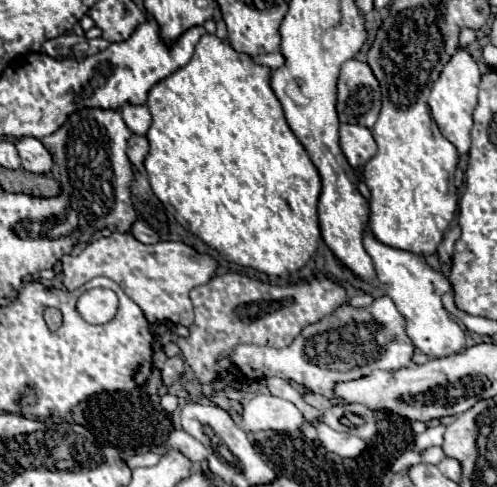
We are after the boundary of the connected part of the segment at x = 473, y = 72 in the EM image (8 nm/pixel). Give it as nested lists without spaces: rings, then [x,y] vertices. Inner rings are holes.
[[[458,45],[456,53],[450,57],[446,67],[442,69],[438,81],[432,87],[428,105],[432,115],[442,131],[442,135],[458,149],[458,153],[468,153],[470,149],[470,129],[472,129],[472,111],[478,105],[478,85],[480,85],[480,69],[474,57]]]

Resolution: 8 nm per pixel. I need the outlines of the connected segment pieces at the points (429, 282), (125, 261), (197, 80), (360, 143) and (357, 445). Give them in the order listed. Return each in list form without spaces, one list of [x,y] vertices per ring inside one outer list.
[[[370,231],[364,233],[364,247],[372,257],[380,289],[394,301],[402,317],[406,319],[406,335],[428,357],[448,357],[466,349],[466,335],[456,321],[448,317],[442,305],[442,295],[450,291],[448,279],[426,265],[422,255],[388,247],[380,243]]]
[[[114,231],[108,237],[92,241],[80,255],[62,257],[62,275],[68,291],[82,287],[92,277],[104,275],[116,281],[122,291],[136,301],[136,305],[146,313],[150,323],[172,321],[190,327],[194,321],[192,301],[188,297],[190,289],[210,281],[216,275],[218,261],[206,253],[198,253],[194,247],[180,241],[162,241],[156,245],[144,245],[130,233]]]
[[[206,33],[194,51],[194,57],[190,59],[190,63],[186,63],[184,67],[180,67],[178,71],[174,71],[172,75],[168,75],[166,79],[162,79],[160,83],[156,83],[150,93],[148,93],[148,109],[152,113],[152,125],[146,133],[146,139],[150,143],[150,151],[144,159],[146,171],[148,171],[148,179],[152,185],[154,195],[162,201],[162,205],[166,207],[168,213],[172,213],[176,217],[176,221],[192,231],[194,235],[198,235],[204,243],[208,243],[210,247],[214,247],[216,251],[220,251],[228,261],[234,261],[238,265],[244,267],[254,267],[266,275],[286,275],[292,273],[296,269],[300,269],[304,263],[308,263],[308,259],[312,257],[312,253],[318,247],[320,241],[320,227],[318,227],[318,213],[316,213],[316,205],[318,205],[318,195],[320,195],[320,175],[316,171],[316,167],[312,165],[306,149],[302,147],[302,143],[294,137],[292,129],[288,127],[284,113],[282,113],[282,105],[278,101],[278,97],[274,95],[272,87],[270,87],[270,75],[272,69],[254,63],[254,59],[246,53],[238,53],[234,51],[228,43],[224,43],[224,39]]]
[[[350,123],[340,125],[340,145],[342,145],[342,151],[348,159],[348,163],[354,169],[366,165],[366,161],[370,157],[374,157],[376,149],[378,149],[370,129],[360,127],[360,125],[350,125]]]
[[[318,423],[316,425],[318,429],[318,435],[320,435],[320,443],[328,449],[328,451],[334,451],[338,453],[340,457],[358,457],[364,449],[366,449],[366,441],[360,439],[360,437],[354,437],[350,433],[338,433],[334,429],[330,429],[326,423]]]

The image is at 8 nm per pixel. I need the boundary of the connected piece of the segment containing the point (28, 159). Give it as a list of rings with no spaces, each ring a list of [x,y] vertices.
[[[22,137],[16,141],[16,149],[18,155],[22,159],[22,167],[26,171],[38,173],[38,175],[48,175],[54,161],[50,151],[42,145],[42,141],[34,139],[34,137]]]

